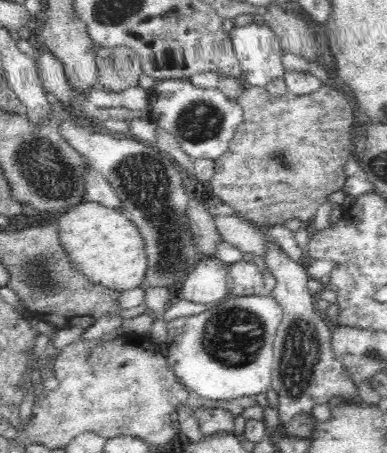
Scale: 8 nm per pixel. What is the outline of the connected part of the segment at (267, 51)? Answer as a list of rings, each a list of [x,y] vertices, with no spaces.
[[[268,24],[235,26],[228,34],[240,61],[244,85],[264,88],[274,78],[284,79],[283,52],[277,34]]]

